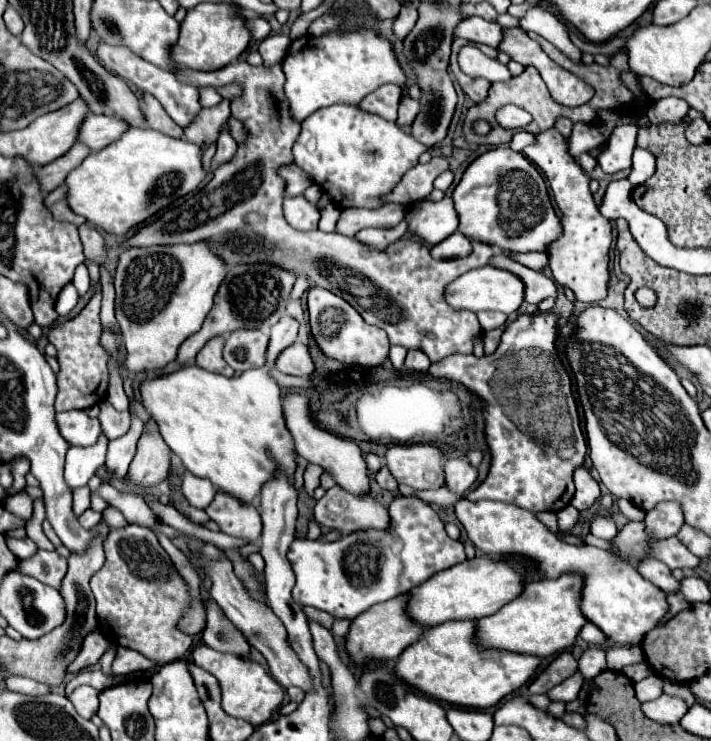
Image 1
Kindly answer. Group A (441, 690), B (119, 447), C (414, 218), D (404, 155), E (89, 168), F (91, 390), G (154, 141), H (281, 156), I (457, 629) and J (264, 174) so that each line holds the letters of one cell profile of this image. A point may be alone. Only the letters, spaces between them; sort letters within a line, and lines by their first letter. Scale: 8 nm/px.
A I
B
C
D
E G
F
H J

